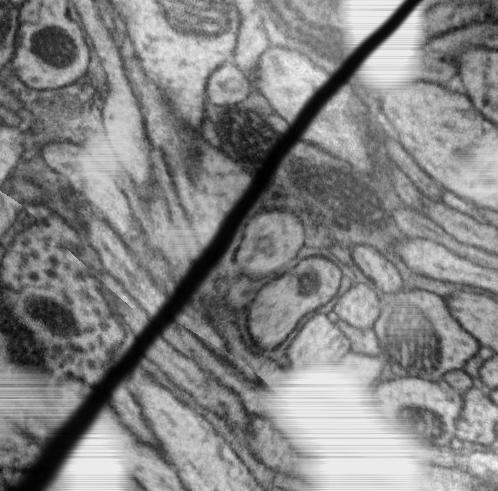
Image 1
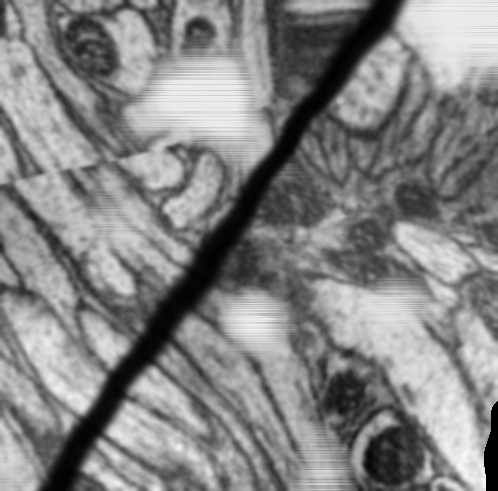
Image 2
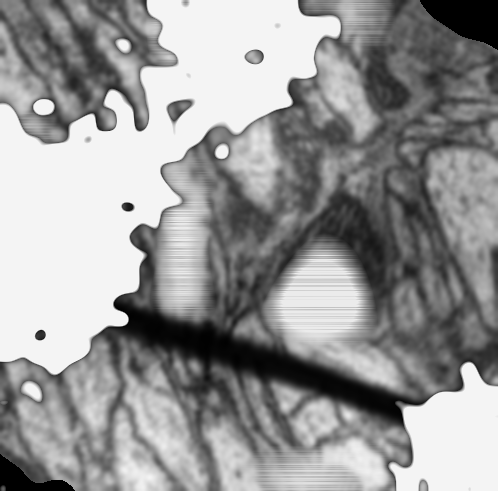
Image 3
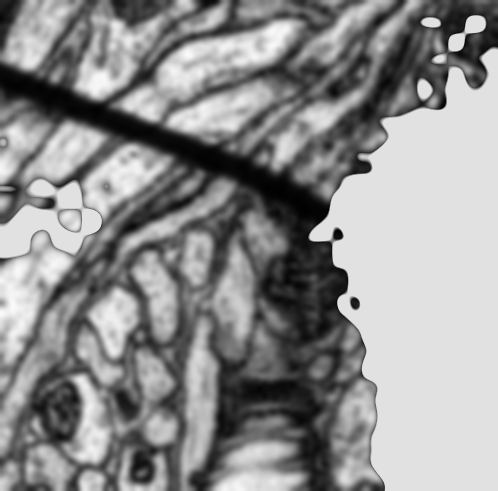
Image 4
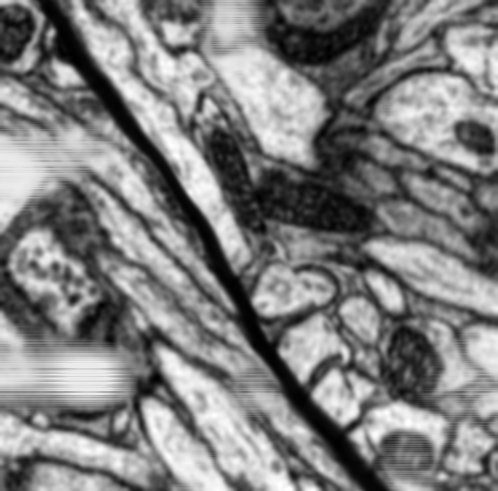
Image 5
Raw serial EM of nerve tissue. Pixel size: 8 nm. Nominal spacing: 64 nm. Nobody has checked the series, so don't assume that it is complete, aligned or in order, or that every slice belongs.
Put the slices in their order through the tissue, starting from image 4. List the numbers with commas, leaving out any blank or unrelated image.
4, 2, 3, 5, 1

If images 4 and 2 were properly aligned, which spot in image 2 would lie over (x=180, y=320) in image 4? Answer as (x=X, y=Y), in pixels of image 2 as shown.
(x=221, y=170)

